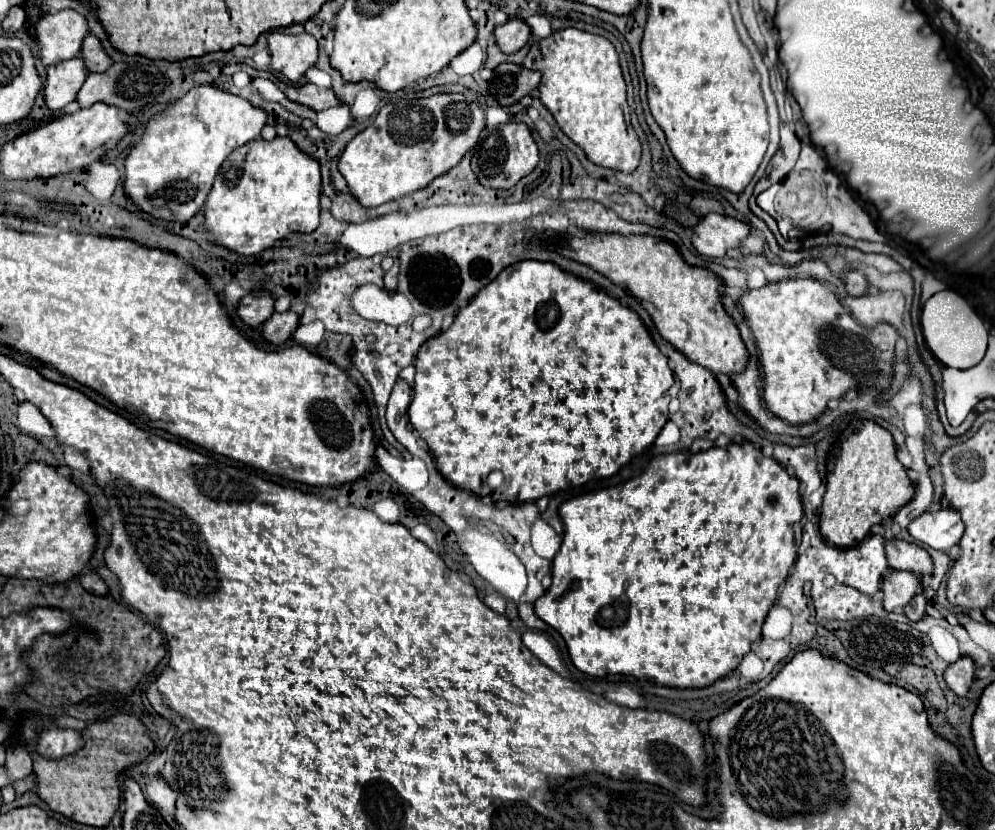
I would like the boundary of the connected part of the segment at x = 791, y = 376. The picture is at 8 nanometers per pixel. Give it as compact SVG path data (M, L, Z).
M811 278L775 282L759 290L743 292L739 304L761 352L765 404L775 416L779 416L787 424L801 426L807 422L815 422L825 410L829 410L831 400L841 400L851 390L861 392L869 388L877 394L885 394L891 390L895 368L895 342L899 338L897 330L891 324L877 324L875 328L865 328L857 324L837 300L837 296L827 286L823 286L823 282Z

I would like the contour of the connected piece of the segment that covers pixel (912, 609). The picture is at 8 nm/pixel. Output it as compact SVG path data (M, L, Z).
M917 594L913 598L913 602L907 604L907 610L905 610L905 616L911 620L911 622L919 622L927 612L925 612L925 606L927 606L927 598L923 594Z

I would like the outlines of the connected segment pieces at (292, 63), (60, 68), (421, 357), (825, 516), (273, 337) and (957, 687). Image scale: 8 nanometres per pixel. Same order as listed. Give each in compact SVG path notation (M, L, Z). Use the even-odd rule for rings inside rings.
M271 32L267 36L271 66L291 82L299 82L305 72L317 64L319 46L311 34L281 34Z
M71 58L67 62L59 62L47 68L47 84L45 84L45 104L49 110L61 110L69 102L77 98L89 70L83 58Z
M539 260L517 262L517 264L507 266L505 270L501 270L501 274L499 274L493 282L489 282L465 308L461 308L461 310L457 312L455 322L453 322L453 326L451 326L449 330L439 332L435 338L429 338L429 340L419 348L419 354L417 354L417 358L415 358L415 368L417 368L417 374L415 374L415 384L413 384L413 400L411 400L411 406L409 406L409 420L411 420L413 428L415 428L417 434L427 442L427 448L429 448L429 452L433 454L439 472L441 472L451 484L455 484L455 486L459 486L459 488L463 488L463 490L467 490L467 492L483 498L483 500L489 500L489 502L499 502L499 500L505 500L505 502L517 502L517 500L531 502L531 500L533 500L533 502L535 502L535 500L539 500L541 496L551 496L551 494L555 494L555 492L559 492L559 490L567 490L567 486L583 486L583 484L587 484L587 482L591 482L591 480L613 476L613 474L615 474L621 466L625 466L633 456L641 454L645 448L649 448L649 446L655 442L657 434L661 432L661 428L663 428L665 422L669 420L669 402L671 402L669 388L673 386L673 380L675 380L671 368L667 366L667 358L665 358L665 356L659 352L659 348L655 346L653 338L649 336L649 332L647 332L645 324L641 322L641 318L637 316L637 312L621 306L615 298L611 298L609 294L605 294L605 292L603 292L601 288L597 288L595 284L583 282L581 278L575 278L573 274L563 272L563 270L561 270L559 266L555 266L553 262L539 262ZM493 470L499 470L499 472L503 472L503 476L505 476L503 486L497 488L497 490L491 490L491 488L485 484L485 478L487 478Z
M863 420L861 428L841 440L841 452L827 462L827 492L821 506L819 530L831 544L851 548L863 542L875 524L883 524L893 514L911 502L915 490L907 476L907 468L897 460L893 436L875 424Z
M293 310L287 312L275 312L265 324L263 324L263 336L273 344L283 344L293 336L293 332L299 326L299 314Z
M963 656L945 670L945 682L957 696L967 696L975 682L975 662L969 656Z

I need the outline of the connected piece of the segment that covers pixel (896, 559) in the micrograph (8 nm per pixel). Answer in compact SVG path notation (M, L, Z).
M887 540L885 544L887 560L893 570L909 570L917 576L933 574L933 560L929 552L917 544L905 540Z

